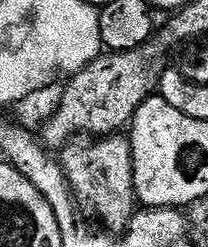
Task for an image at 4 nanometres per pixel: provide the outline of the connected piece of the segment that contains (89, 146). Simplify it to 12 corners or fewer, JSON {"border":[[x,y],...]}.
{"border":[[128,135],[59,152],[76,207],[106,229],[135,211]]}

